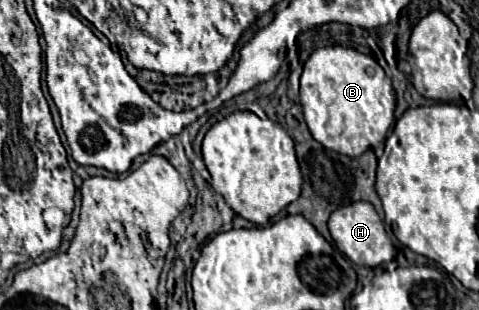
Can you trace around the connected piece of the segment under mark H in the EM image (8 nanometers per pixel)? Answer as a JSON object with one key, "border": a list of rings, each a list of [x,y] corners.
{"border":[[[353,202],[349,206],[337,208],[331,216],[329,216],[329,232],[331,238],[335,242],[335,246],[355,264],[359,266],[369,266],[375,268],[383,262],[391,262],[395,256],[395,246],[391,242],[391,238],[385,232],[383,220],[379,218],[379,214],[375,212],[375,208],[369,202]]]}

